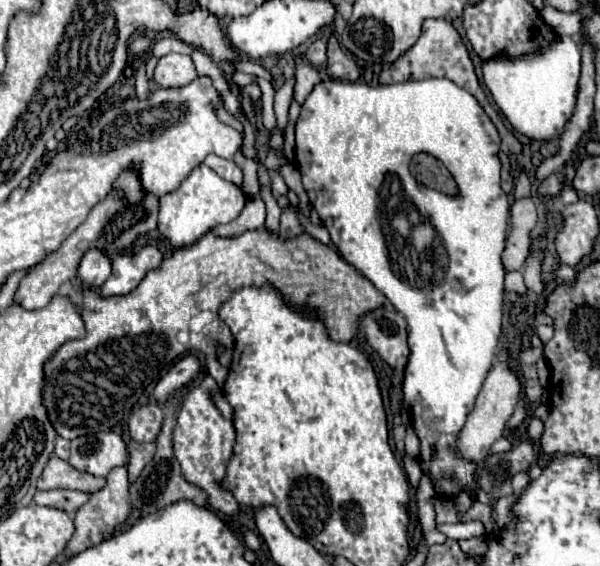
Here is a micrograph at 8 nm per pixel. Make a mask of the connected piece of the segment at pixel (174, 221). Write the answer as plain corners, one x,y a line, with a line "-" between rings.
200,164
182,180
182,184
176,190
160,198
158,230
162,236
168,238
168,242
174,248
192,246
200,236
208,234
214,226
234,220
244,210
246,202
248,196
242,192
240,186
220,178
206,164

